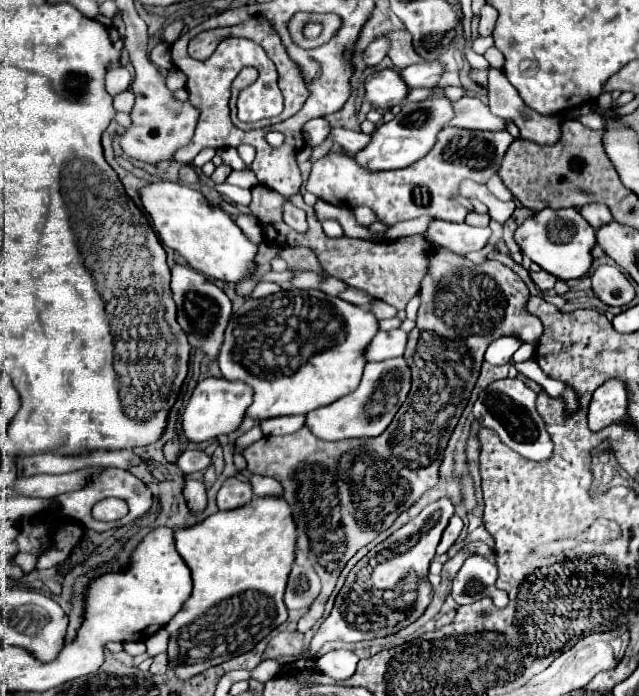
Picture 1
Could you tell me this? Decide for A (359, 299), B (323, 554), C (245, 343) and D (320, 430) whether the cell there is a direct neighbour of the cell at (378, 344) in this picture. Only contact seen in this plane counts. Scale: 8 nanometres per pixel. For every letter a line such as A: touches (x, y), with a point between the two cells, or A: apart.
A: apart
B: touches (405, 344)
C: touches (366, 346)
D: touches (384, 359)

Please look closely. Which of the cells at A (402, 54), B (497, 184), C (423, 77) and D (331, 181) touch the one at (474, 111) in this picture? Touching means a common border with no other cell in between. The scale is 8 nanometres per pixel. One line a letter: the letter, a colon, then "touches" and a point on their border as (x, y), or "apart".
A: apart
B: apart
C: apart
D: touches (474, 129)

